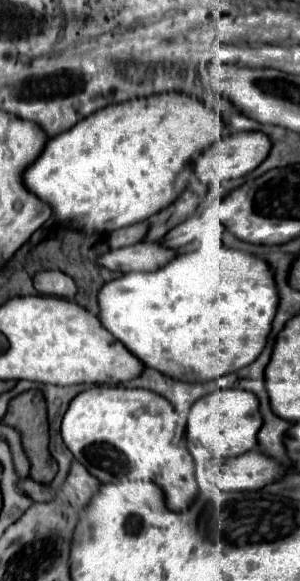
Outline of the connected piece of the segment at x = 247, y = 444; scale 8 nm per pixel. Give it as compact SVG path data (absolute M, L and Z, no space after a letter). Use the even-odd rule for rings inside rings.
M217 388L213 394L197 400L187 416L187 442L193 456L229 458L239 456L257 446L257 432L263 426L259 412L259 400L247 390L223 390Z

